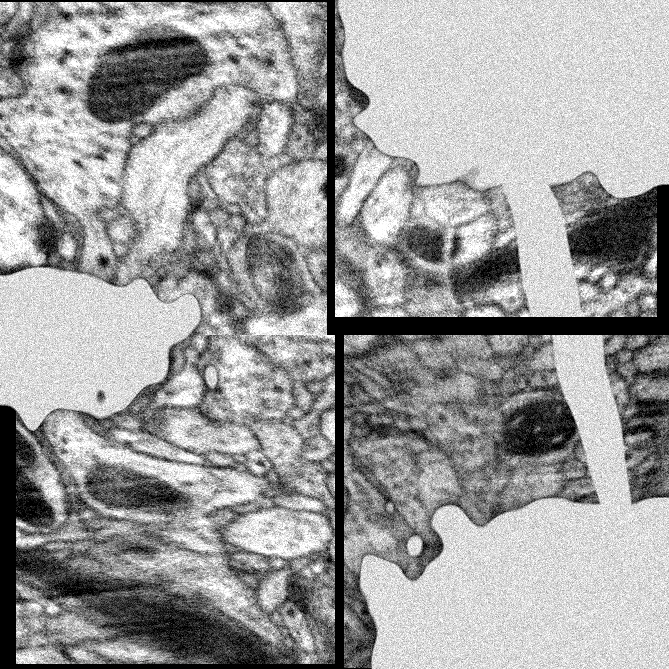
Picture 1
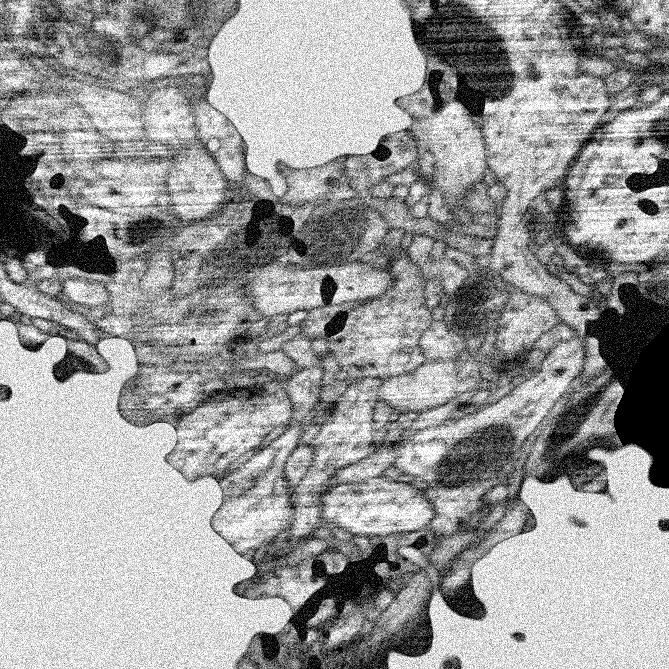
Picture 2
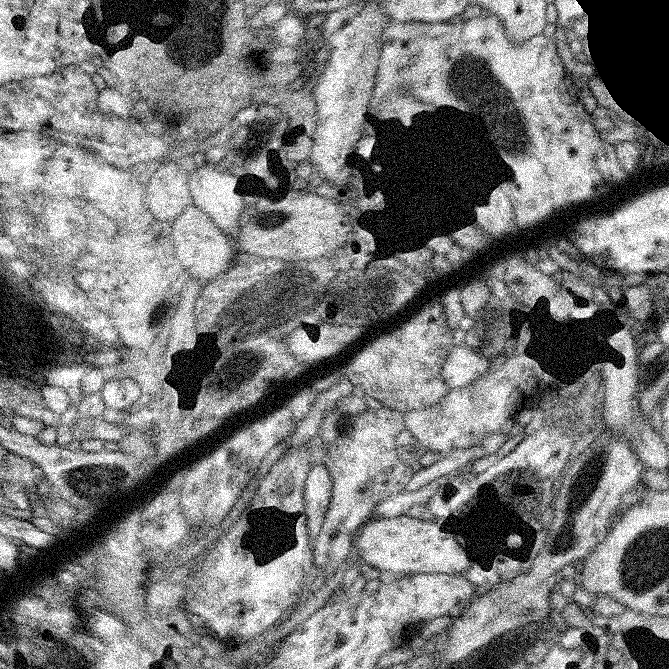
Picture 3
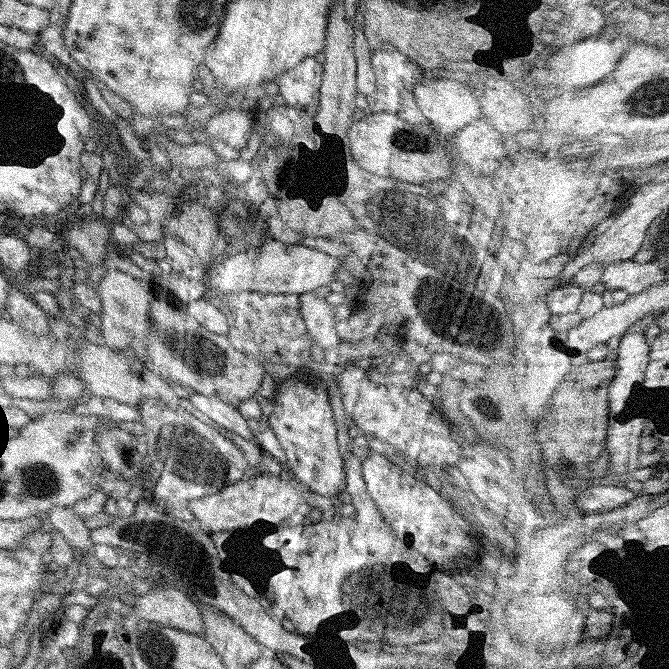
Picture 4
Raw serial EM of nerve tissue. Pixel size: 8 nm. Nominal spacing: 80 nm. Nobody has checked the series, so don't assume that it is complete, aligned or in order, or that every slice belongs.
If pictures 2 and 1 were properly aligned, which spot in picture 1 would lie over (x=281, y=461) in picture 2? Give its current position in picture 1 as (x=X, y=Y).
(x=352, y=497)

